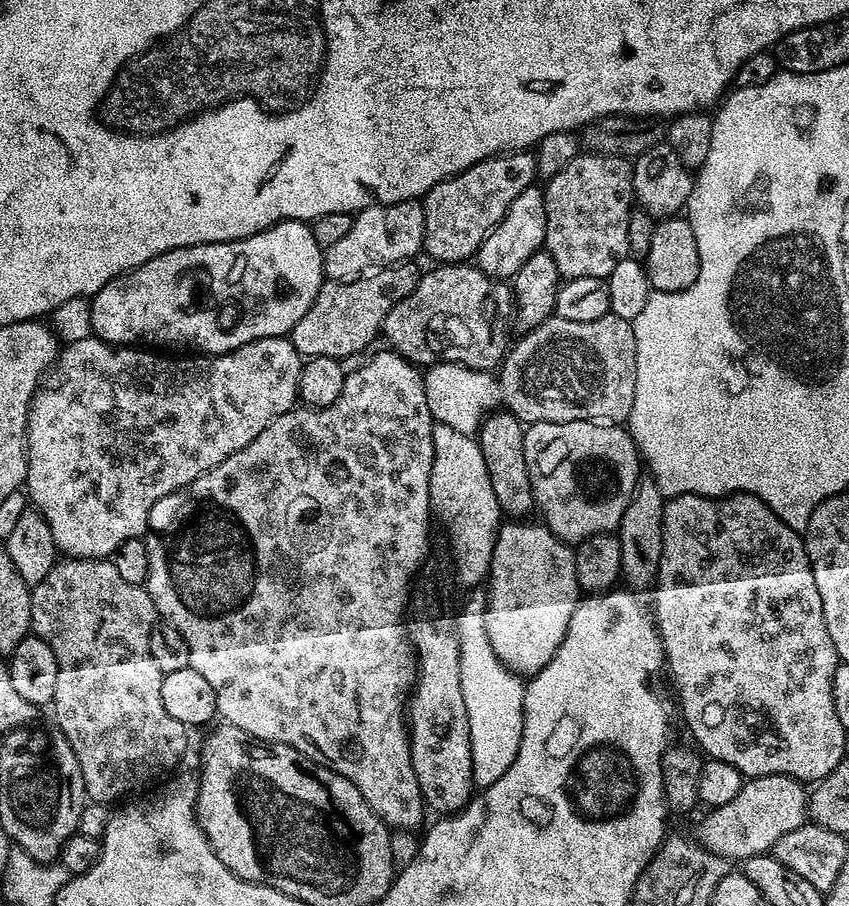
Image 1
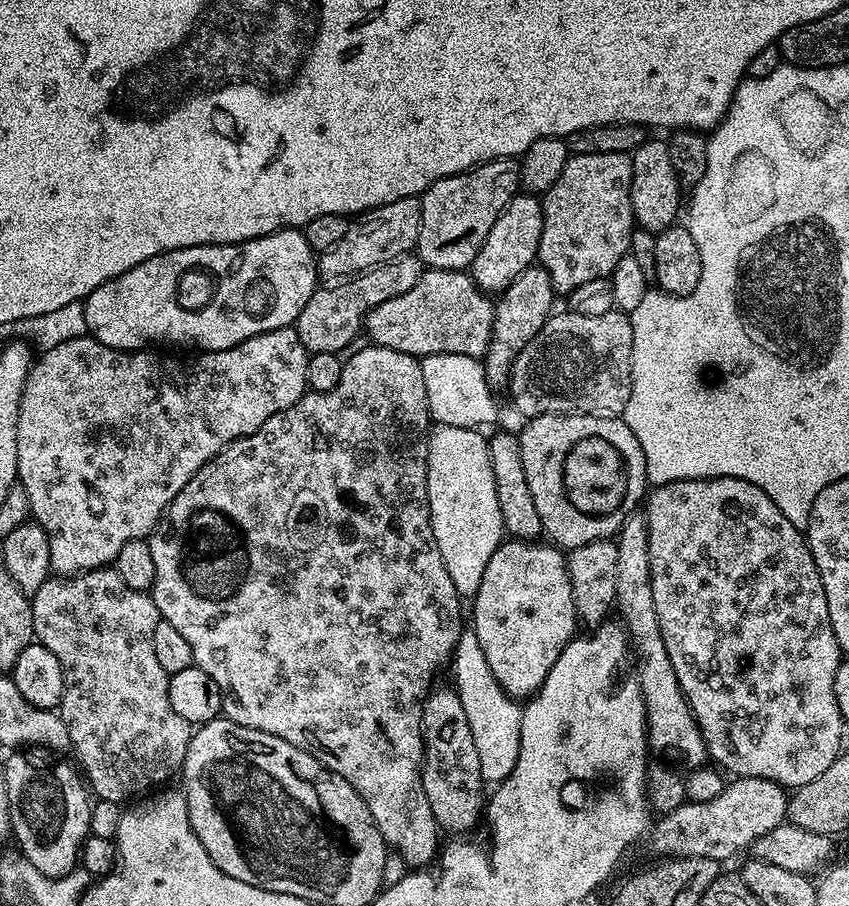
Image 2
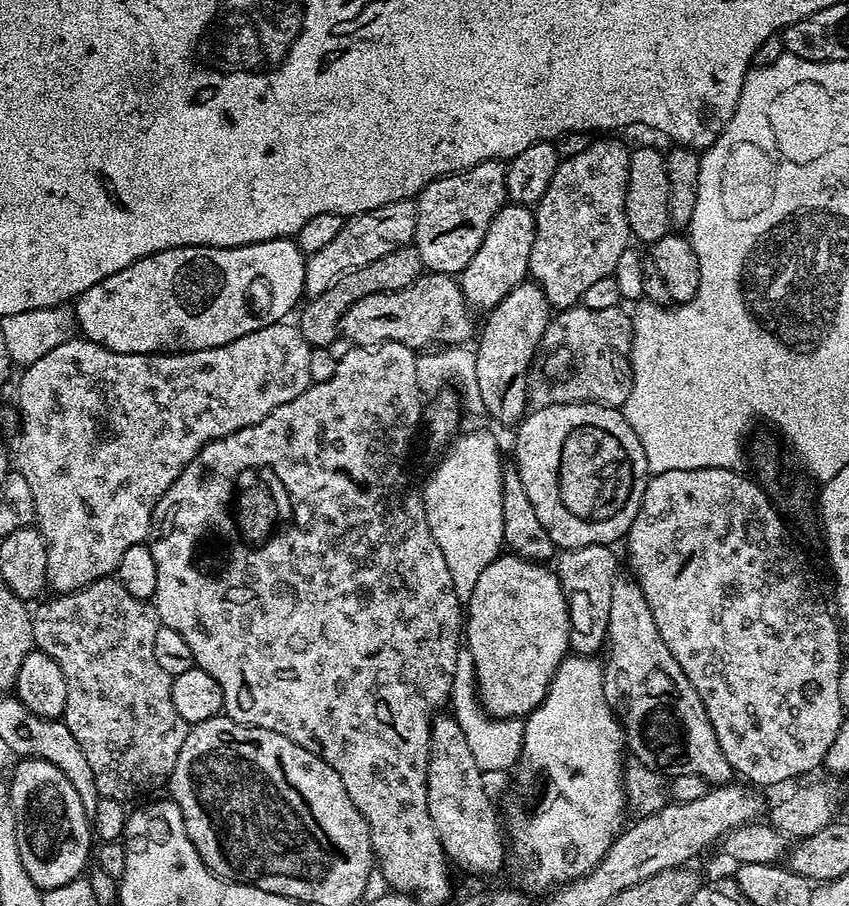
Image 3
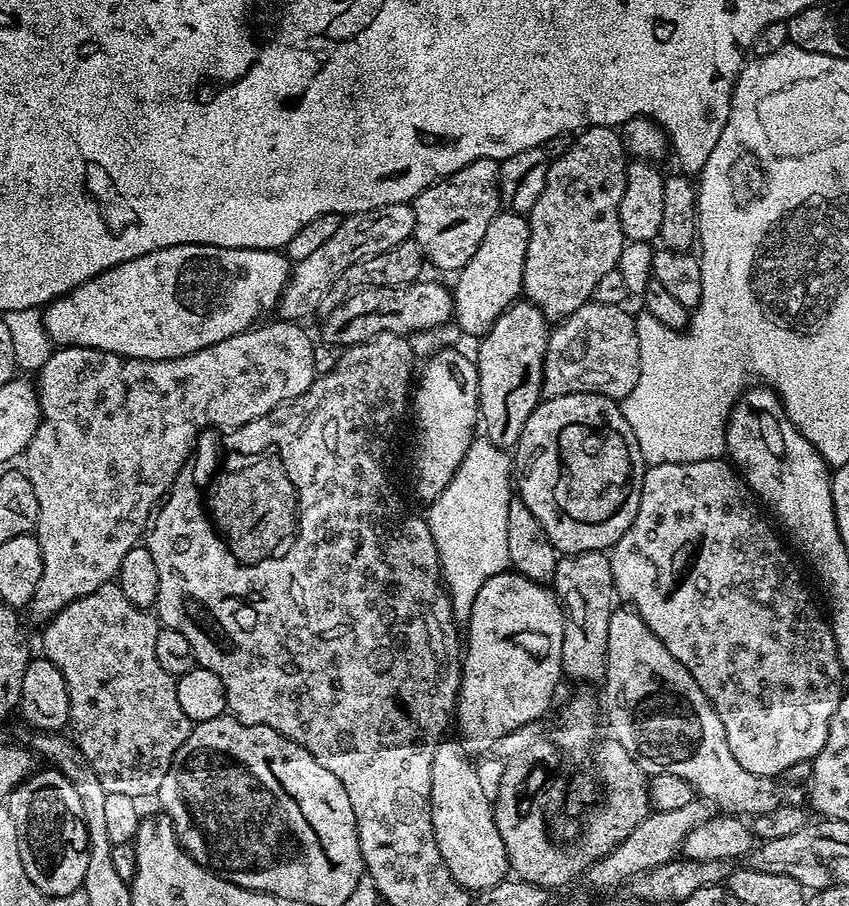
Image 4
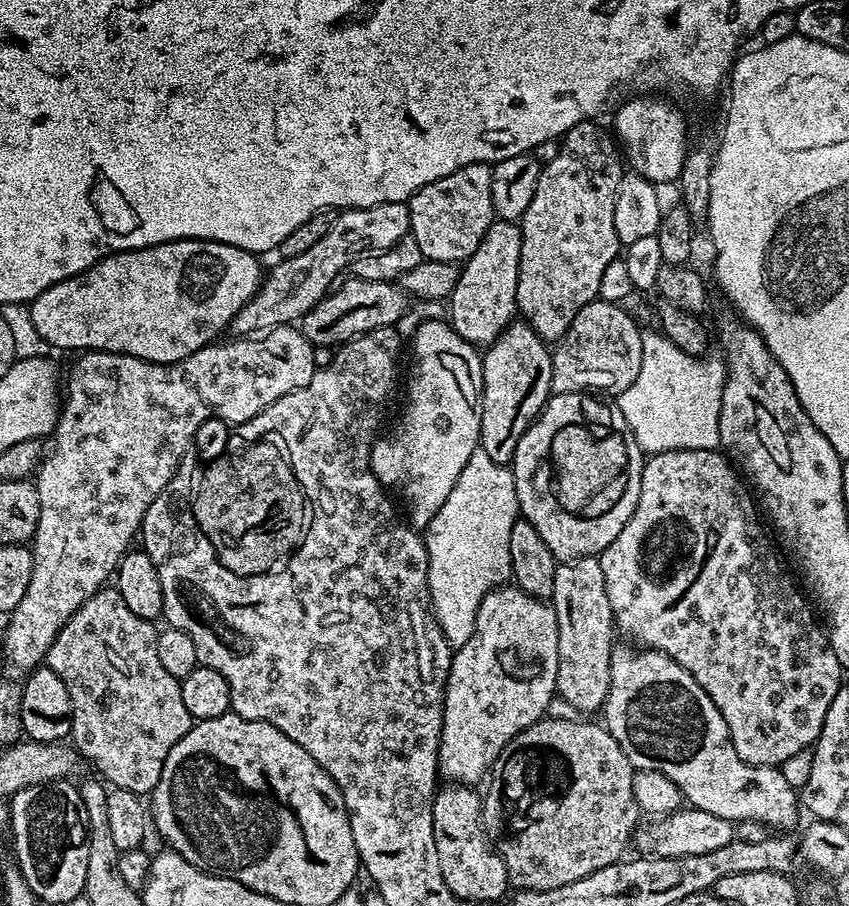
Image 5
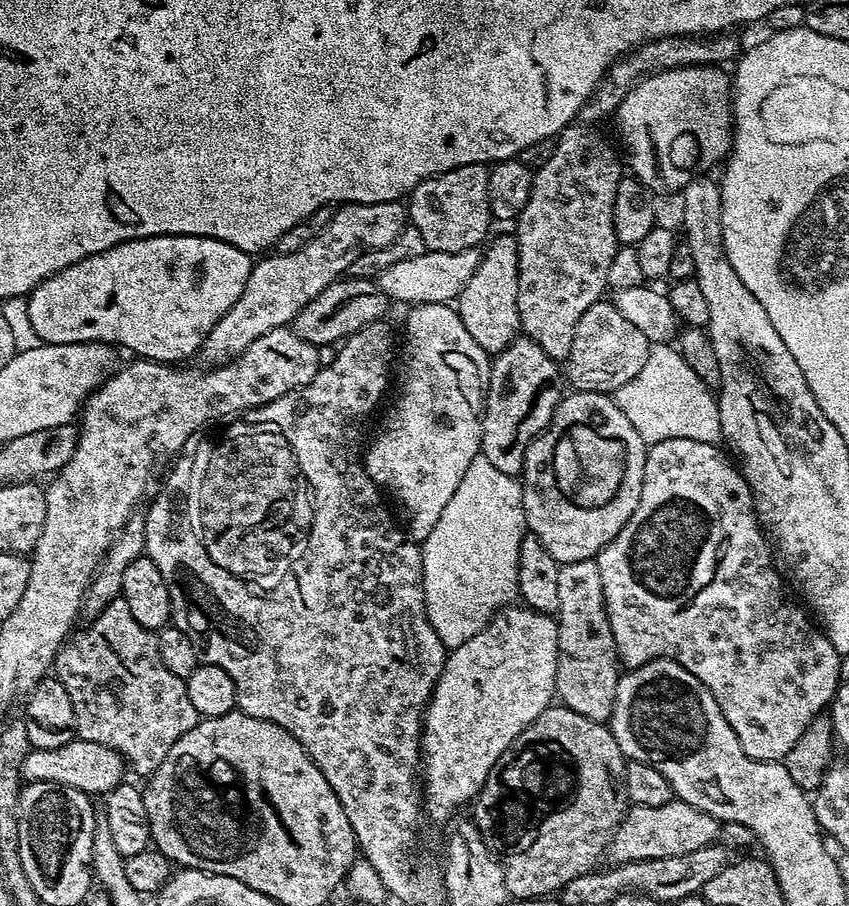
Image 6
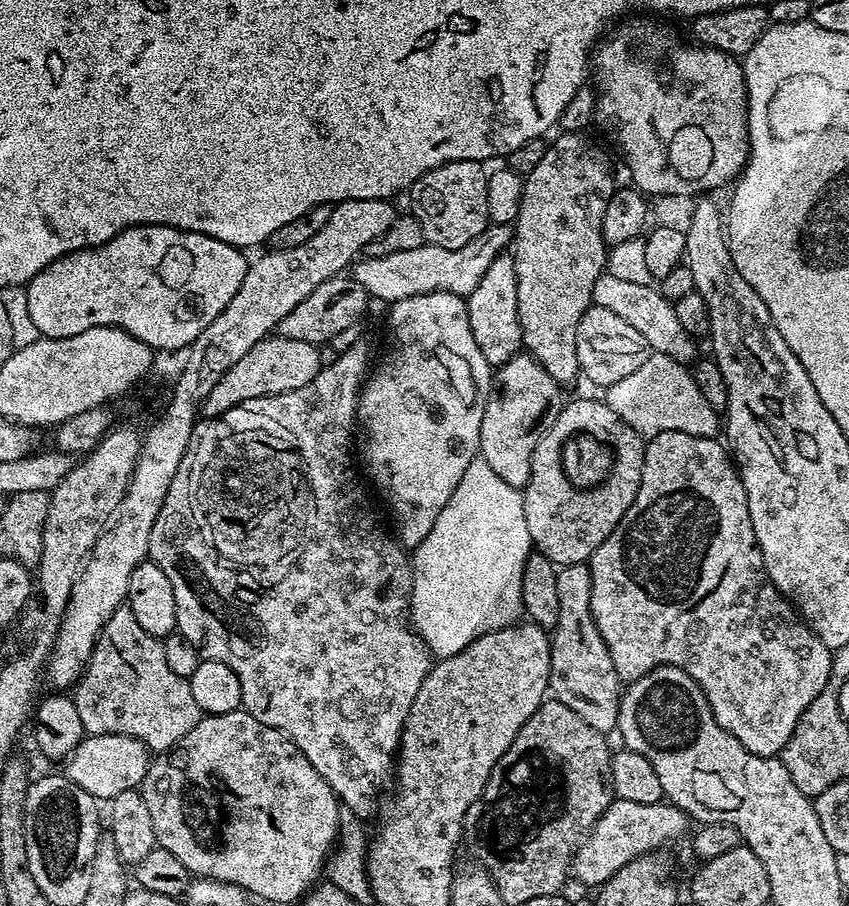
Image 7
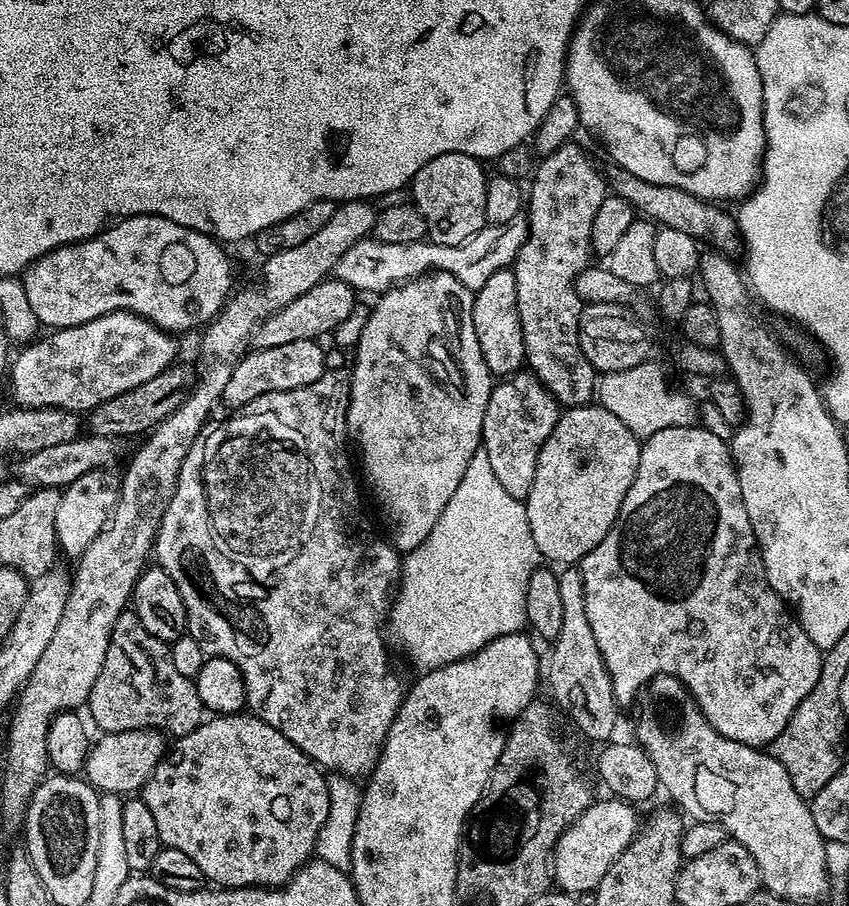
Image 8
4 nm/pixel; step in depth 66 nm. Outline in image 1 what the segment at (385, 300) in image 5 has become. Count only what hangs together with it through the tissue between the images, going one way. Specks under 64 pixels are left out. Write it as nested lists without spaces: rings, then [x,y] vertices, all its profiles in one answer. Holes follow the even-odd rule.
[[[472,262],[441,263],[437,272],[425,271],[418,286],[390,314],[386,314],[382,329],[393,349],[411,364],[429,366],[440,361],[452,361],[476,371],[495,369],[503,361],[509,347],[508,331],[514,328],[514,297],[511,287],[503,280],[488,276]]]

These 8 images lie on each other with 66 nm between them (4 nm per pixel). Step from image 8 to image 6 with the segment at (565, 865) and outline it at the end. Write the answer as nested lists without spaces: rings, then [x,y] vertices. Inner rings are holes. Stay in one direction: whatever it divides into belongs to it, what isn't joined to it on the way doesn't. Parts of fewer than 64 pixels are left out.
[[[675,798],[662,806],[632,806],[624,813],[624,819],[608,843],[607,855],[612,856],[613,865],[618,865],[691,854],[693,850],[702,850],[717,843],[720,826],[721,821],[710,814]]]

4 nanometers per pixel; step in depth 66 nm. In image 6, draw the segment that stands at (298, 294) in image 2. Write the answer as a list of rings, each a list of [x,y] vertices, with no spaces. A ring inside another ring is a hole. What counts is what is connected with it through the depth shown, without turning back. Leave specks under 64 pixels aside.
[[[147,236],[137,240],[127,240],[118,246],[110,246],[110,250],[102,250],[93,256],[82,258],[74,262],[74,266],[66,266],[58,274],[46,278],[32,292],[29,292],[26,299],[30,310],[30,322],[34,325],[34,331],[38,333],[38,338],[45,344],[110,344],[117,349],[129,348],[136,358],[146,360],[159,360],[161,362],[184,362],[187,356],[195,357],[199,353],[200,347],[204,344],[205,338],[214,330],[214,326],[242,298],[242,290],[246,290],[246,282],[252,273],[254,260],[249,253],[238,250],[221,240],[206,238],[205,236]]]

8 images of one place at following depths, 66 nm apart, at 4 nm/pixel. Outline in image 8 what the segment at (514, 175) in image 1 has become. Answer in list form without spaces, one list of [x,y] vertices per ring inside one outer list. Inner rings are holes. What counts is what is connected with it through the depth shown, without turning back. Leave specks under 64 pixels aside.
[[[438,154],[438,158],[430,158],[422,170],[412,179],[410,185],[411,203],[422,214],[428,231],[427,239],[433,244],[442,246],[458,246],[466,243],[474,234],[478,234],[486,226],[486,186],[489,173],[484,172],[485,165],[470,154]]]

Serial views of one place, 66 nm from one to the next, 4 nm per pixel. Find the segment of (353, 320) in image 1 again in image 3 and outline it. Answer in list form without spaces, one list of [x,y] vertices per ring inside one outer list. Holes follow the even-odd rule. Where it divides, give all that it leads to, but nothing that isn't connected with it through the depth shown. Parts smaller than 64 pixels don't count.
[[[414,246],[390,250],[390,254],[382,254],[382,258],[378,258],[366,266],[351,268],[343,276],[338,277],[326,291],[311,297],[307,301],[308,305],[305,303],[299,309],[299,312],[301,311],[300,320],[298,319],[299,330],[308,344],[317,348],[327,348],[333,343],[331,340],[338,336],[340,320],[346,314],[346,310],[351,304],[358,302],[358,298],[366,298],[370,294],[379,292],[393,292],[409,288],[424,271],[424,263]]]

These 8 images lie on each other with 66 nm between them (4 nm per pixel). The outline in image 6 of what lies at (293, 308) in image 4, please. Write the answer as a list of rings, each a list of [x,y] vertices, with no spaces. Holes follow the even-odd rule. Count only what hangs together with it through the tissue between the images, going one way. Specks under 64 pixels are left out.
[[[395,200],[381,204],[345,204],[337,207],[330,222],[326,222],[324,229],[310,242],[306,242],[302,250],[294,250],[294,254],[268,254],[272,256],[265,255],[260,258],[265,260],[257,259],[253,263],[252,273],[246,282],[246,290],[242,290],[242,298],[238,298],[238,302],[234,302],[234,306],[230,306],[230,310],[222,314],[214,330],[210,330],[210,334],[200,347],[199,359],[204,359],[205,365],[208,366],[229,364],[238,354],[242,354],[242,350],[246,350],[246,346],[250,346],[250,342],[254,342],[254,338],[262,338],[262,334],[270,334],[270,330],[291,325],[292,320],[302,310],[302,306],[318,298],[318,294],[322,294],[326,286],[341,279],[362,253],[390,246],[390,242],[394,242],[394,238],[398,238],[398,234],[405,227],[405,205]]]

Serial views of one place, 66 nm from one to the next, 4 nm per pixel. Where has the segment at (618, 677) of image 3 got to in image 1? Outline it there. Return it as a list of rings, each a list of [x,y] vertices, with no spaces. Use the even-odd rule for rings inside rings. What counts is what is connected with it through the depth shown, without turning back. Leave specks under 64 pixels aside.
[[[641,475],[634,494],[626,506],[626,514],[622,514],[618,539],[622,546],[622,566],[620,575],[623,583],[629,589],[641,590],[647,586],[655,585],[656,575],[662,562],[662,542],[664,541],[664,506],[666,497],[662,490],[652,481],[651,475]]]

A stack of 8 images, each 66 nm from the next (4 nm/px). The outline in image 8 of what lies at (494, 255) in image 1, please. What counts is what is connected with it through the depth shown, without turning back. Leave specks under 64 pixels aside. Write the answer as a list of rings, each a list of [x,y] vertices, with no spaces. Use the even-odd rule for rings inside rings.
[[[511,267],[500,268],[480,288],[475,289],[472,298],[474,330],[478,334],[478,346],[482,346],[482,358],[488,371],[496,378],[507,378],[525,367],[522,322],[518,318],[518,290],[516,274]]]

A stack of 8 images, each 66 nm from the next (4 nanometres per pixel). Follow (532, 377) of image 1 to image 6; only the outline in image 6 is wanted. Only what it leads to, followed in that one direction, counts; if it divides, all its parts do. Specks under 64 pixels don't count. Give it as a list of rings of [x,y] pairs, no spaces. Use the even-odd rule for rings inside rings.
[[[615,303],[592,304],[590,310],[578,318],[578,326],[574,326],[574,342],[566,361],[567,383],[569,380],[573,389],[582,392],[615,393],[617,388],[626,386],[626,382],[639,375],[642,366],[648,364],[649,347],[646,334],[626,322]]]

